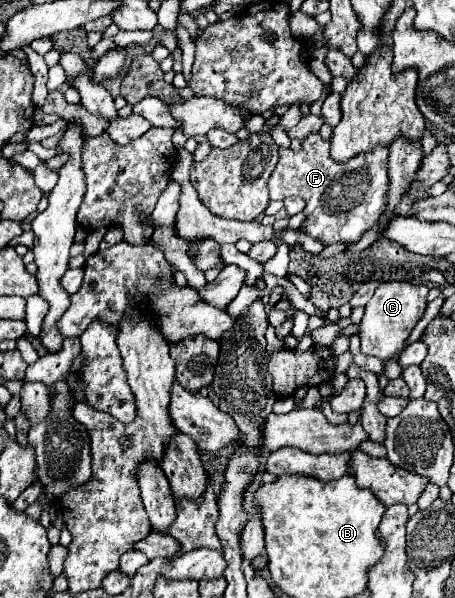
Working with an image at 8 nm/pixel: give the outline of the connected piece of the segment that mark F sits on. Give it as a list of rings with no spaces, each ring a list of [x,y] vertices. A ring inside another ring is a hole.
[[[310,134],[302,142],[300,152],[280,148],[280,160],[268,180],[270,198],[300,196],[306,200],[304,230],[308,236],[324,242],[324,246],[342,242],[352,244],[368,232],[386,206],[388,190],[388,148],[378,146],[368,154],[360,154],[348,162],[334,162],[330,158],[330,142],[322,140],[320,134]]]

